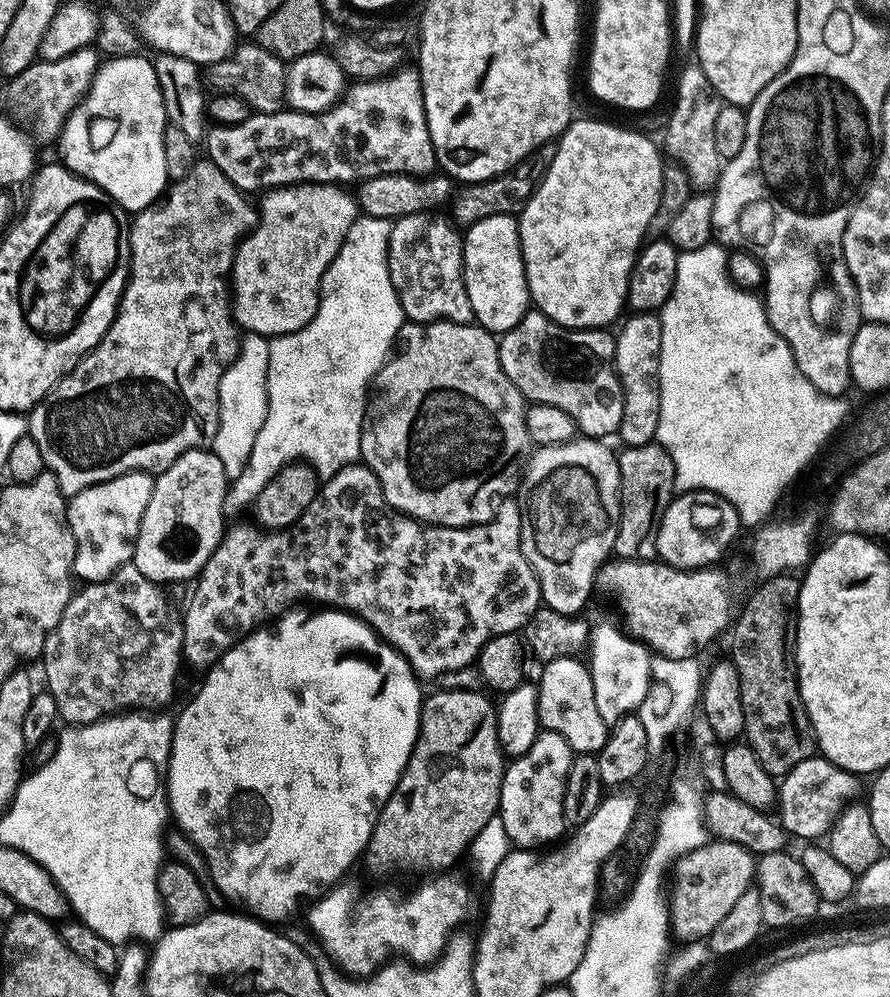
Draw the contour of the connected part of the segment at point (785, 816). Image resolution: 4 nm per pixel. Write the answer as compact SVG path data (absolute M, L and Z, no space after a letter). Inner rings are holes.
M813 754L809 760L798 762L798 766L794 766L794 770L787 772L778 784L778 809L780 808L778 820L779 823L783 824L785 833L789 837L801 836L801 841L804 842L816 842L827 837L832 823L840 817L841 812L849 804L859 797L856 795L860 792L860 780L861 777L857 773L842 770L819 754Z

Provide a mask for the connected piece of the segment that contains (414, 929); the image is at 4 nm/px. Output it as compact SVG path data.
M440 874L429 884L418 889L413 896L405 900L391 900L388 896L368 896L361 902L352 888L336 886L324 893L311 905L308 912L307 927L320 942L321 949L327 952L337 965L349 975L364 978L371 975L377 968L389 963L391 952L397 952L397 957L407 958L418 966L428 966L440 959L448 937L461 927L460 922L468 912L468 888L451 880L448 874Z

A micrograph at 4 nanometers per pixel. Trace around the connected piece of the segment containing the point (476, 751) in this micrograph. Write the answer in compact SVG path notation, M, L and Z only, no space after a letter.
M452 688L449 692L436 692L433 696L425 695L420 706L420 733L416 739L414 750L404 767L402 778L398 786L390 794L390 798L380 810L380 816L376 819L374 830L370 834L370 842L364 849L363 863L368 863L372 872L432 872L428 874L440 874L455 862L463 857L468 848L478 838L478 830L490 822L500 811L500 791L502 790L502 778L506 767L506 757L498 742L498 722L496 714L498 708L495 703L491 704L480 692L463 692L460 688Z

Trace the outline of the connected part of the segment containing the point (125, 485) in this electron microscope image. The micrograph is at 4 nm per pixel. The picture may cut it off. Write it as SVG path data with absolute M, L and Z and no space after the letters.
M127 472L74 494L66 504L68 525L74 534L76 553L72 570L80 582L111 580L132 558L142 514L150 502L153 477L146 472Z

